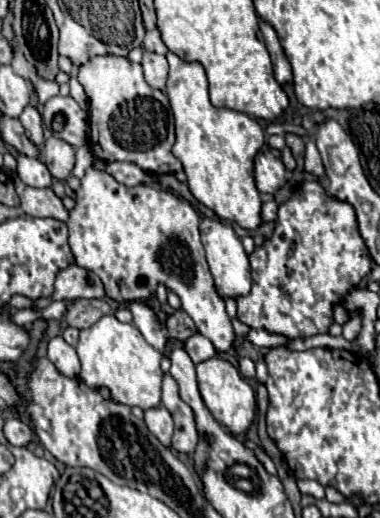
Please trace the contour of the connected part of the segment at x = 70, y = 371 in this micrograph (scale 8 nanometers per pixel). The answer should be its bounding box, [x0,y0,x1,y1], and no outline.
[48,336,80,378]

